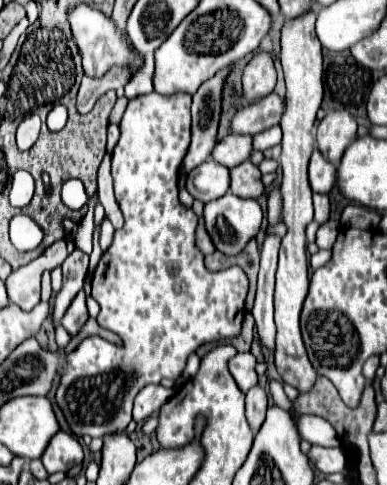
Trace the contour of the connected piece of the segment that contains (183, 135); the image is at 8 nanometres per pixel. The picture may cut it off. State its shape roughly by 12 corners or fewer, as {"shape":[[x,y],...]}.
{"shape":[[188,92],[128,102],[124,226],[92,276],[98,324],[56,402],[124,432],[146,384],[242,330],[248,276],[210,272],[178,198]]}

